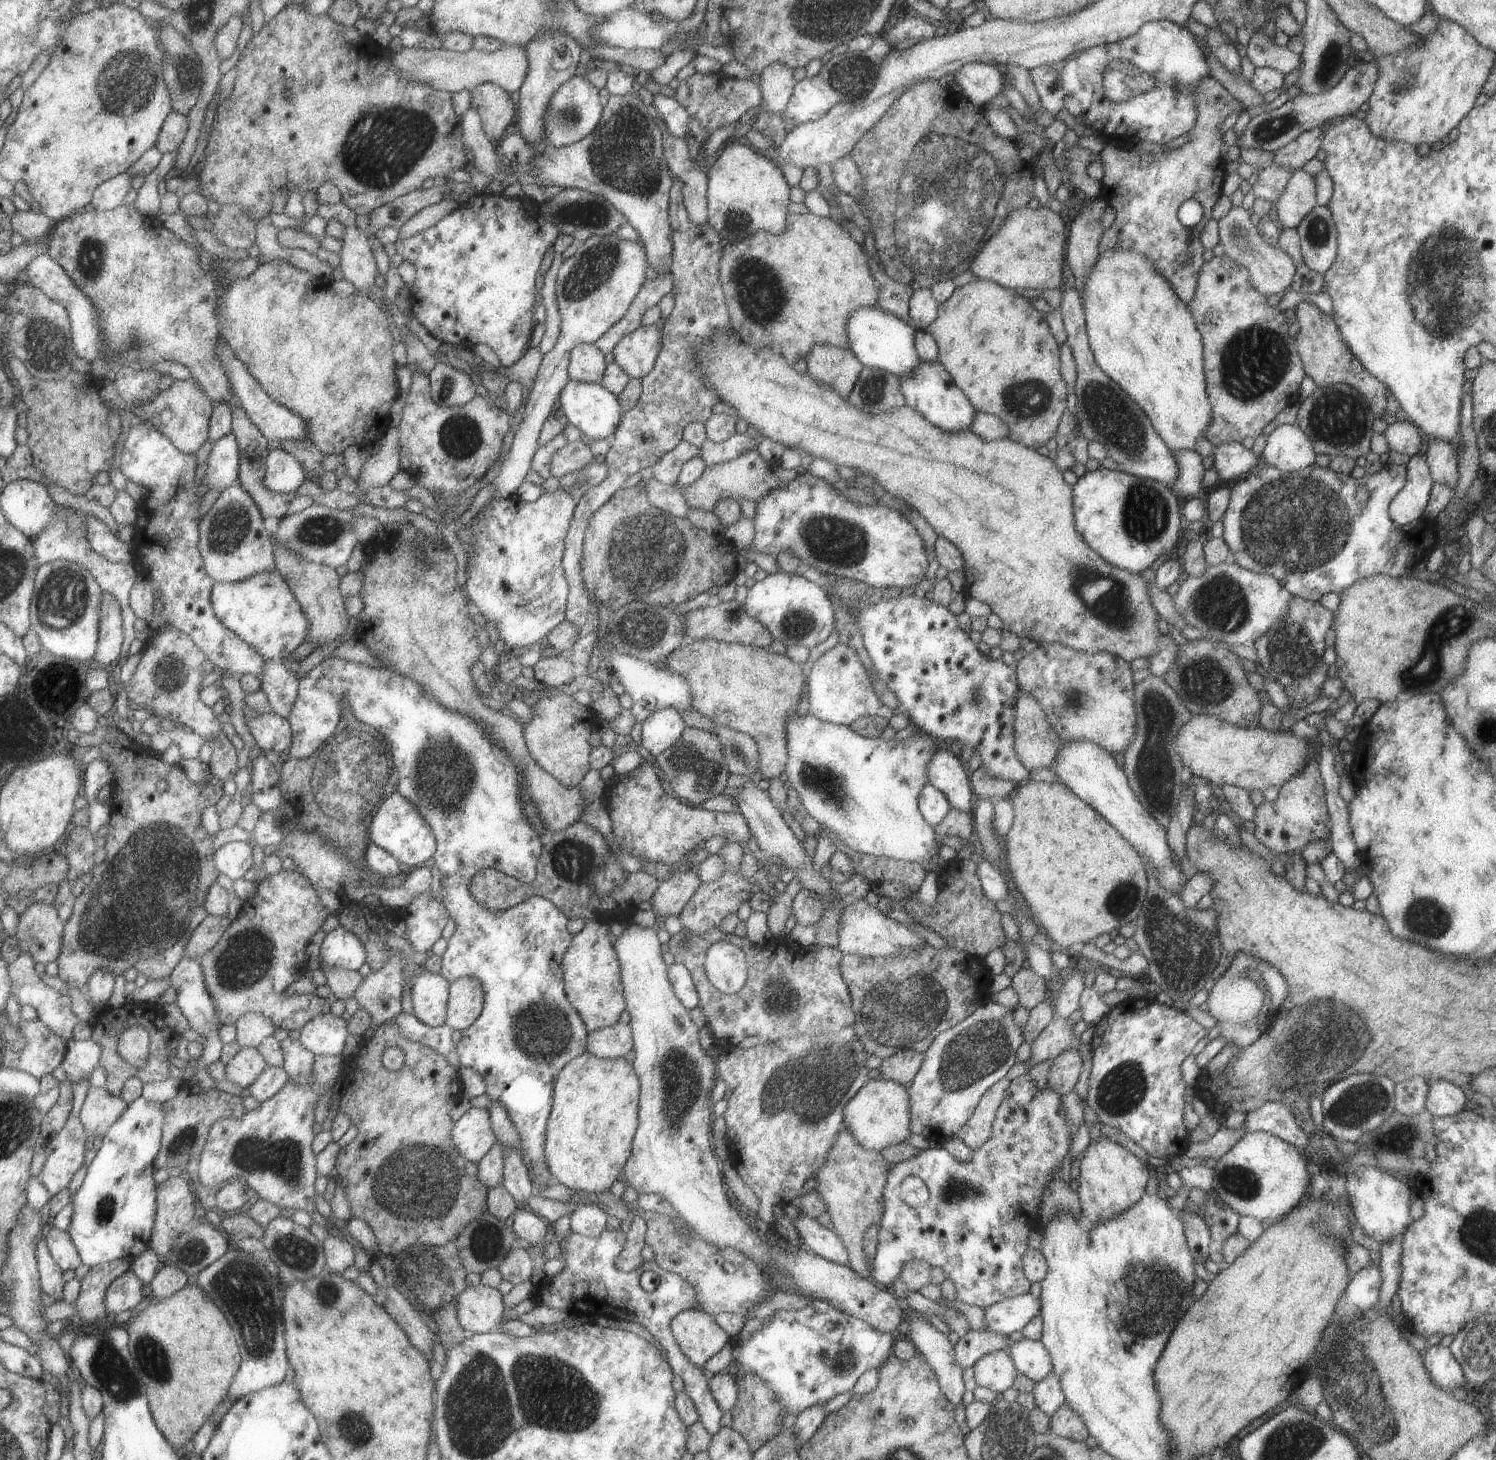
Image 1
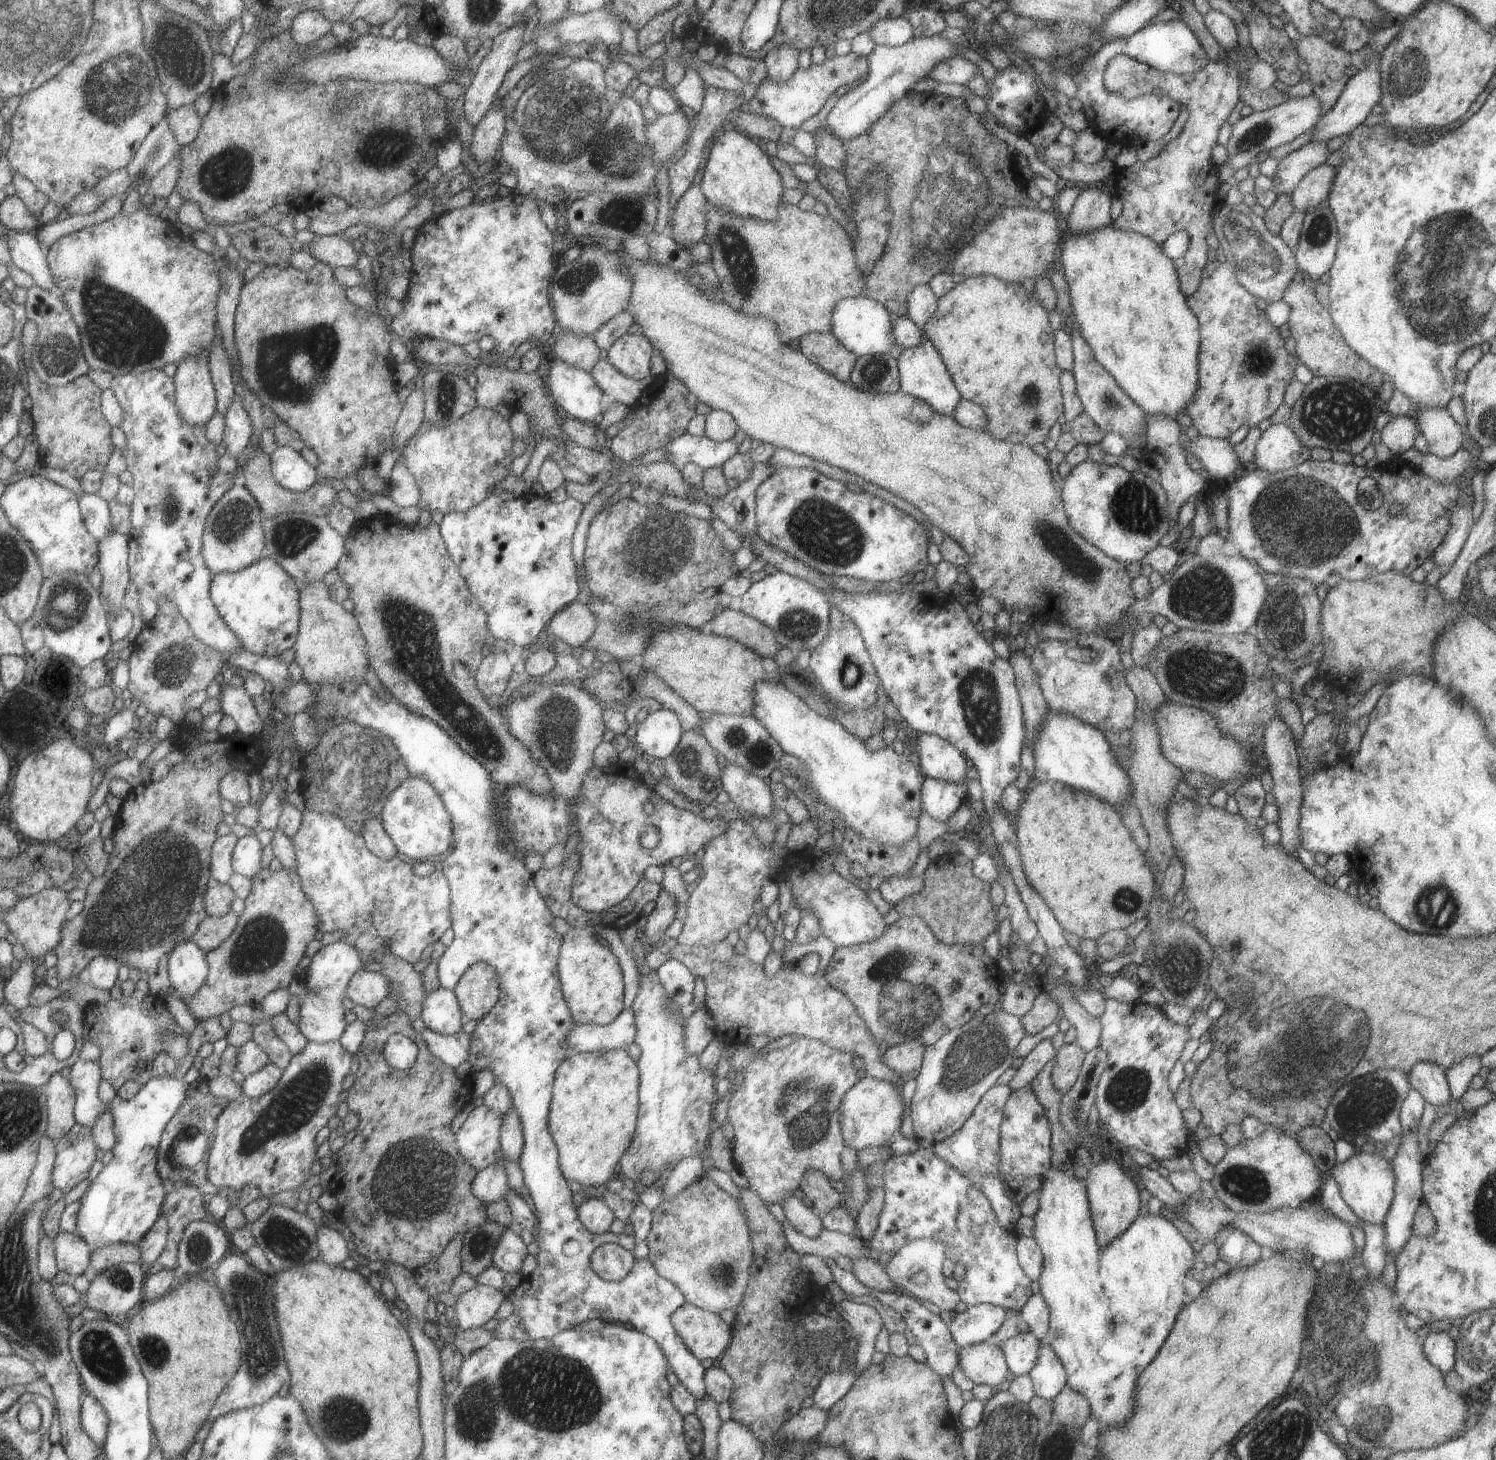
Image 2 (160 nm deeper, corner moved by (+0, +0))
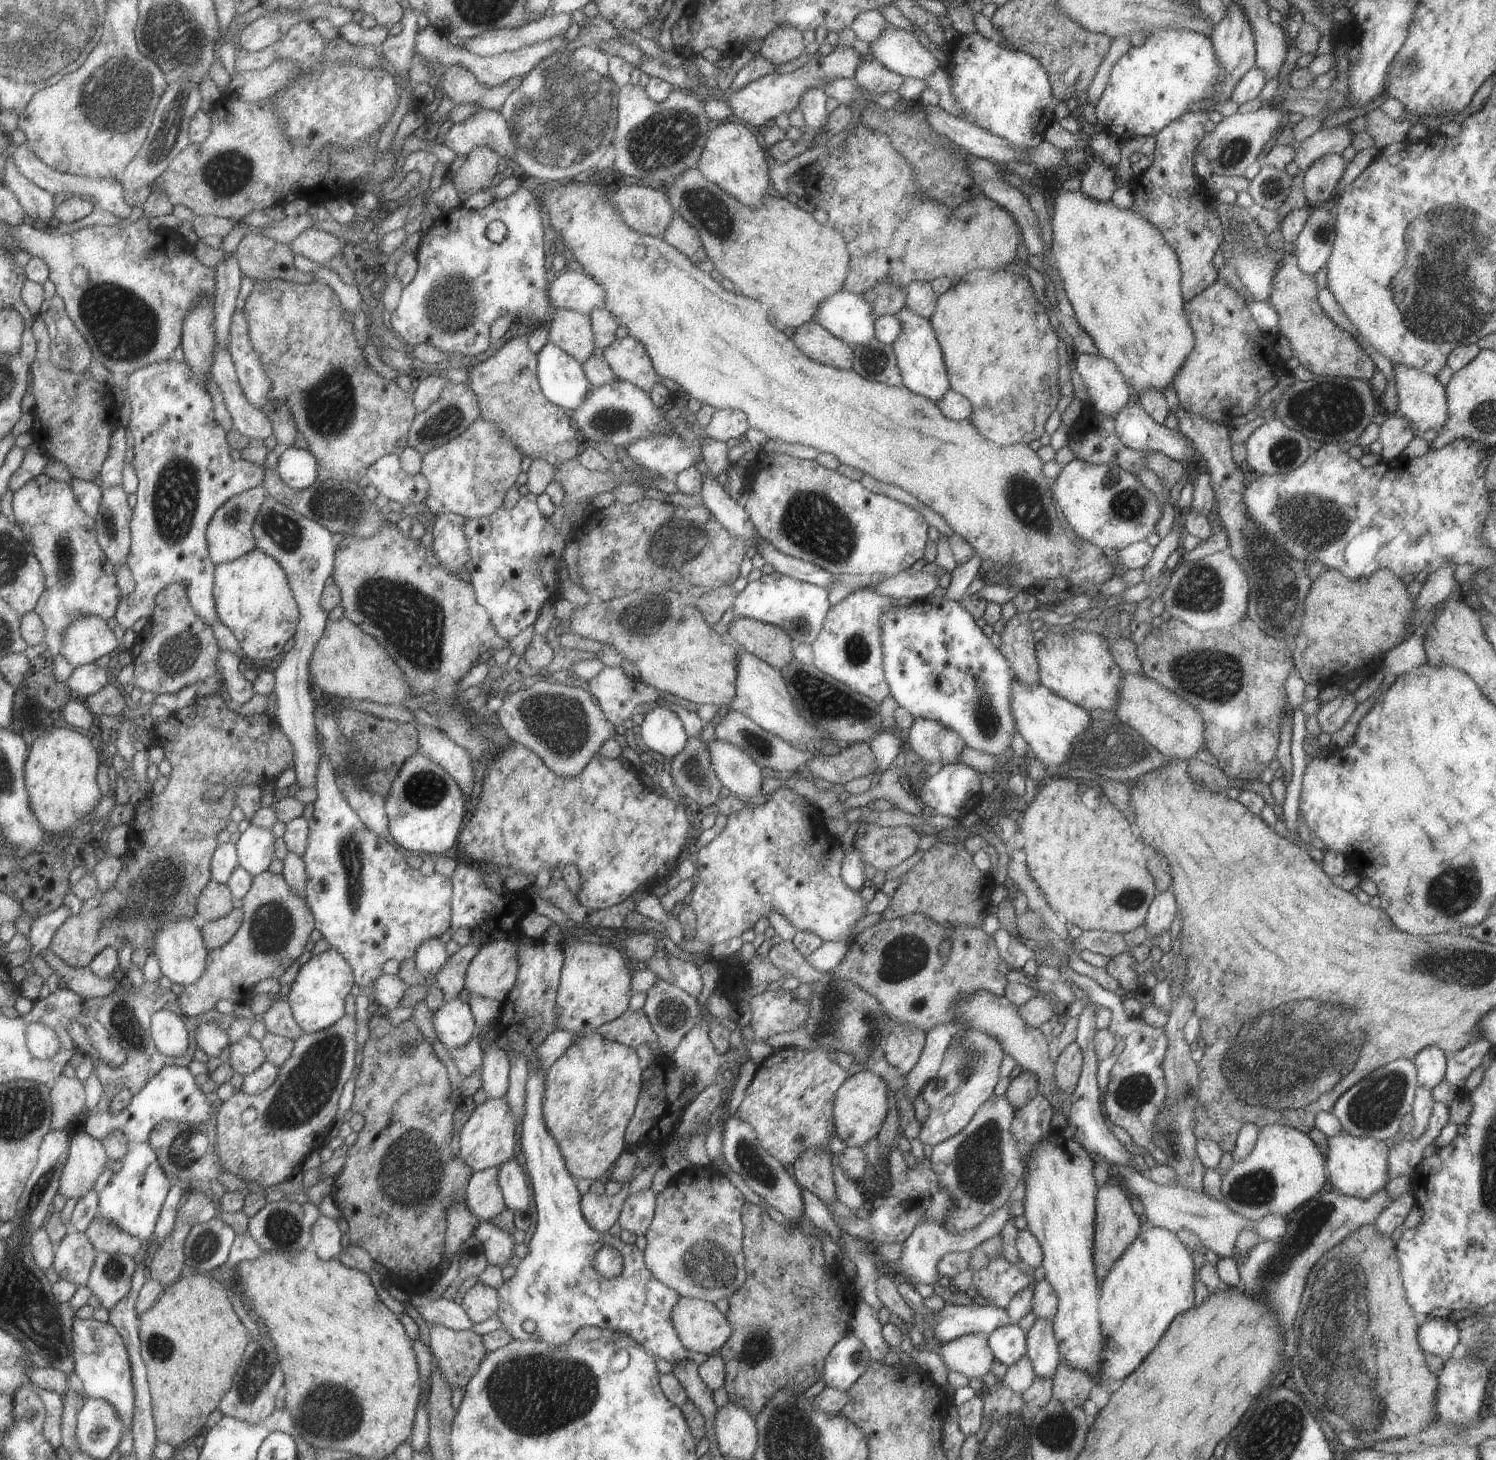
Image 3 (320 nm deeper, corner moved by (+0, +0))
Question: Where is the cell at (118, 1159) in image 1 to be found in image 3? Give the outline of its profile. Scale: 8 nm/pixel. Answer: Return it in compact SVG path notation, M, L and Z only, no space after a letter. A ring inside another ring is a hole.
M167 1066L149 1080L149 1084L134 1096L125 1110L113 1112L108 1109L102 1113L95 1108L86 1108L83 1126L87 1133L96 1139L105 1139L113 1130L121 1130L129 1140L129 1152L123 1158L121 1169L112 1176L100 1193L99 1213L104 1219L111 1220L113 1224L117 1224L123 1231L139 1238L146 1245L151 1241L159 1216L162 1216L167 1194L173 1186L158 1160L154 1146L151 1145L151 1132L169 1120L185 1120L190 1124L209 1122L213 1117L211 1102L195 1082L195 1076L189 1068Z

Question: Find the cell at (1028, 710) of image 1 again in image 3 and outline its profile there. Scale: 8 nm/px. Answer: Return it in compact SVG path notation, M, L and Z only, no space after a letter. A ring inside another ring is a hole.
M1016 611L1005 622L1000 636L1001 644L998 647L1009 662L1015 680L1025 686L1037 686L1040 683L1031 631L1028 614Z

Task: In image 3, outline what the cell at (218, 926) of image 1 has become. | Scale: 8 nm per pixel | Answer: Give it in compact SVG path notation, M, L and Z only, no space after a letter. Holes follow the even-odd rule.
M235 909L224 918L207 921L202 928L202 932L208 951L211 952L222 948L231 942L233 936L239 932L244 919L244 911L242 909Z

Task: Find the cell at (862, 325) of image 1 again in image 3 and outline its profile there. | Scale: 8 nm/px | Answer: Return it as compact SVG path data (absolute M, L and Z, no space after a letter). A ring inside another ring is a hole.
M835 292L831 296L827 296L827 299L821 300L813 321L825 328L831 336L843 340L851 348L859 346L859 344L863 345L867 340L871 340L871 338L876 336L873 329L876 319L873 316L873 312L871 312L871 306L862 296L849 292Z

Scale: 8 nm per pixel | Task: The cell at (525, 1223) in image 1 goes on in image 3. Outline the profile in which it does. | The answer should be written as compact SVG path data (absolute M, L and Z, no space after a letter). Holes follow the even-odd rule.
M519 1152L509 1162L505 1160L505 1164L499 1164L497 1170L497 1183L505 1207L511 1211L527 1213L531 1190Z

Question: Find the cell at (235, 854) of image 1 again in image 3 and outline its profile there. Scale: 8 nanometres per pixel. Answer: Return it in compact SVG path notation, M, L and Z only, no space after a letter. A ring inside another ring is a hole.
M250 825L240 836L238 856L240 865L253 877L269 870L275 860L275 834L273 830Z

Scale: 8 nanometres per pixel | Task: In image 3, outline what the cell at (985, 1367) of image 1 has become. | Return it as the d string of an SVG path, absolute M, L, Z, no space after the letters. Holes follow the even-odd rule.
M965 1334L945 1342L935 1351L948 1370L959 1372L967 1379L981 1379L995 1361L985 1334Z

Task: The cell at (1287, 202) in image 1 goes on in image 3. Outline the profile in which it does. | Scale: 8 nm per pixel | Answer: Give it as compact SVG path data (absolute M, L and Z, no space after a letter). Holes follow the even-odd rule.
M1341 153L1325 154L1313 160L1303 176L1303 194L1309 208L1328 205L1347 163Z

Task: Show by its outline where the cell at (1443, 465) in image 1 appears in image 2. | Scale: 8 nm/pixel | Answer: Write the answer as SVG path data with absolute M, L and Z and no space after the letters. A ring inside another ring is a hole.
M1423 408L1414 412L1419 432L1425 437L1428 452L1437 458L1447 458L1462 446L1462 430L1443 408Z

